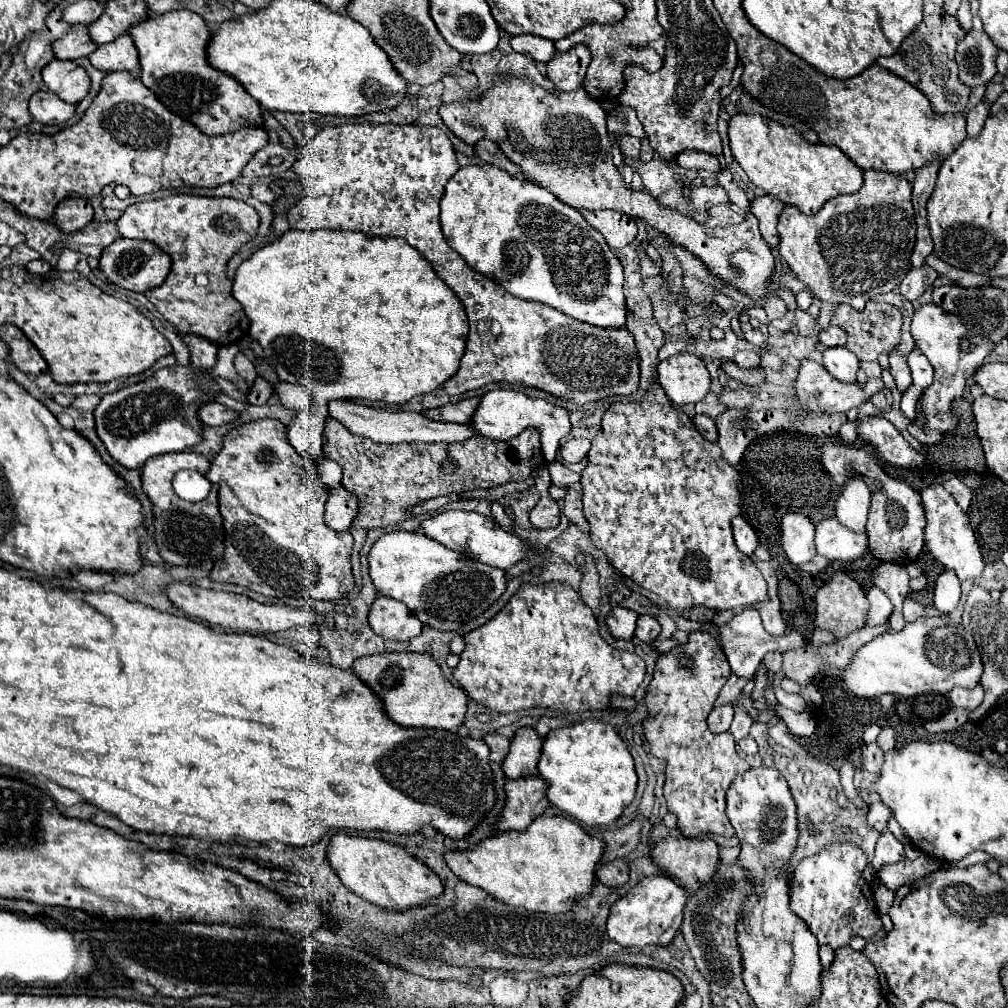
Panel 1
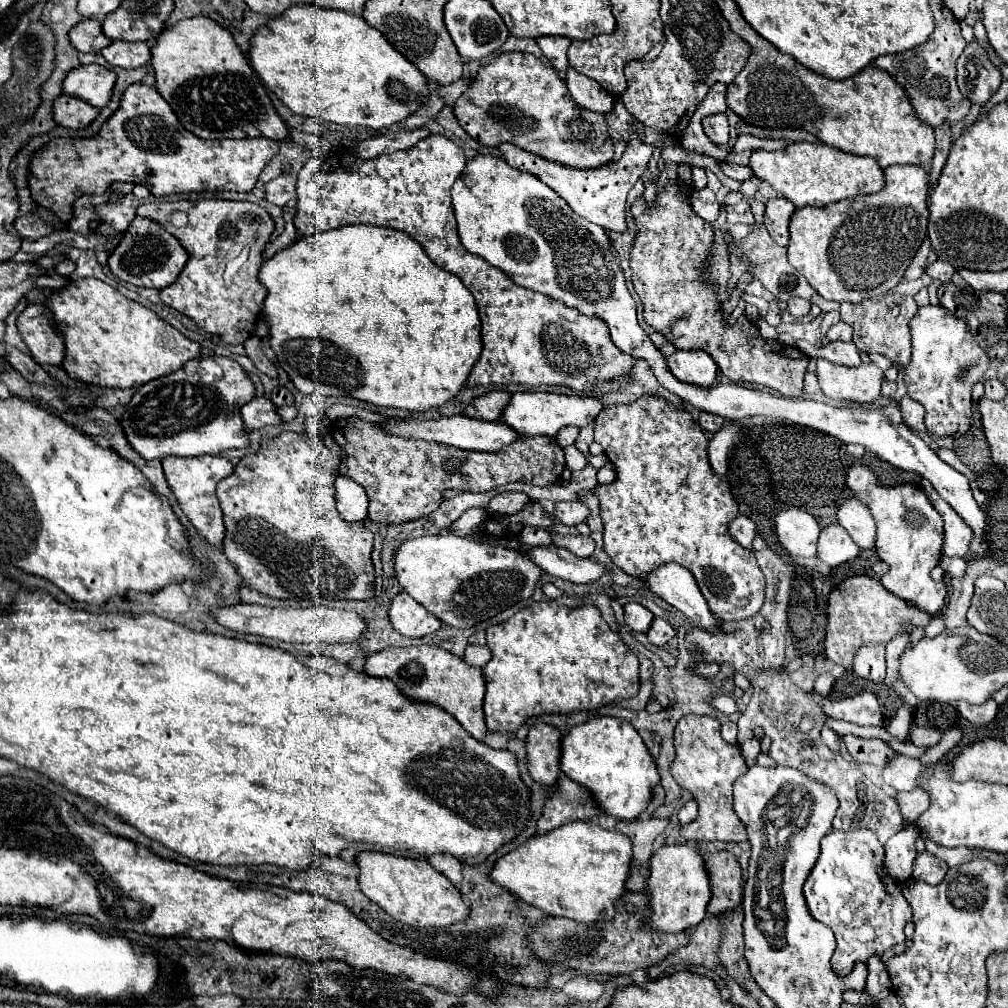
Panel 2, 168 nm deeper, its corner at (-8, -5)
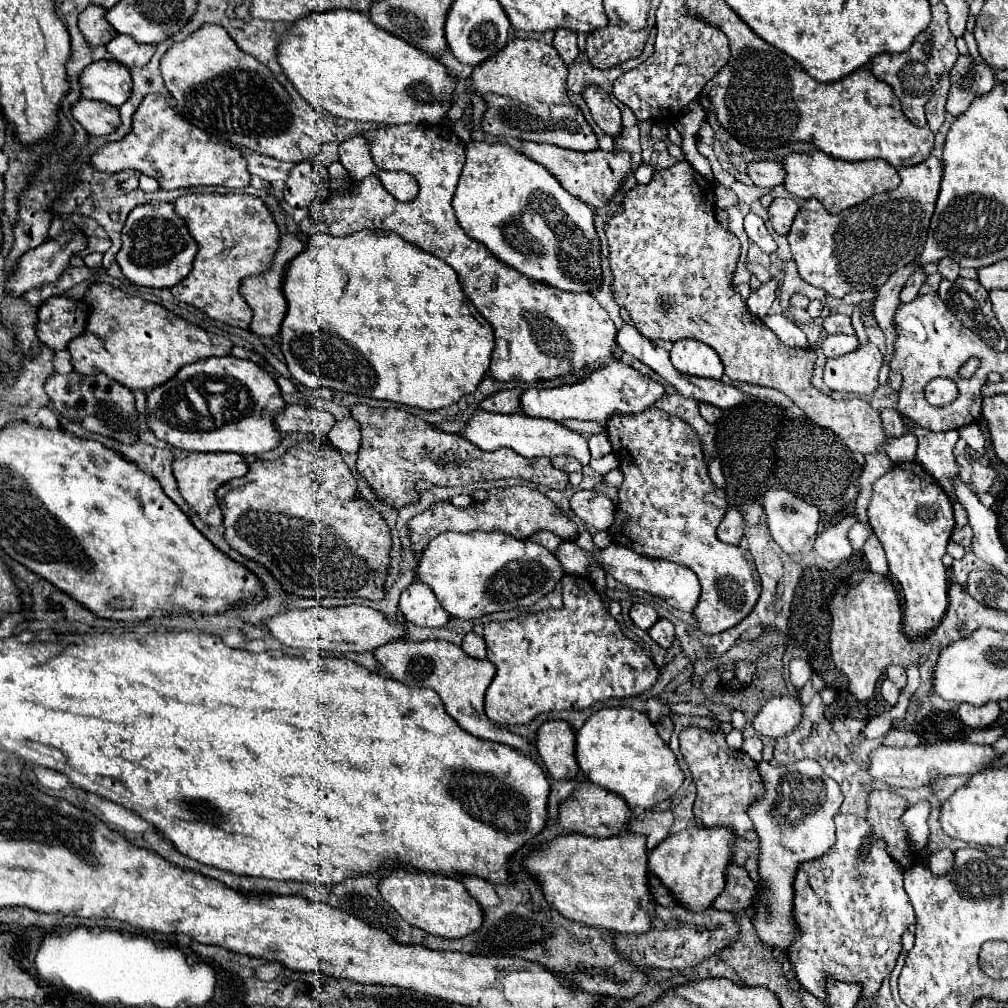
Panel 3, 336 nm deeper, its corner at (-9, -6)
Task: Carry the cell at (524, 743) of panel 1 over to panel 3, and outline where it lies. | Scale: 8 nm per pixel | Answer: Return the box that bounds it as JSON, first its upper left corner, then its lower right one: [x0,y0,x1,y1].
[537,722,579,782]

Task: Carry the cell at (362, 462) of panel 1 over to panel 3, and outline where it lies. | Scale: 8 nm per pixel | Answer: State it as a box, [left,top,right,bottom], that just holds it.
[349,404,569,508]

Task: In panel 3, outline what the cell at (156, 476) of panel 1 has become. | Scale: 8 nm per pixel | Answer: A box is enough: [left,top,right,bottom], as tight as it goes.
[173,452,247,528]

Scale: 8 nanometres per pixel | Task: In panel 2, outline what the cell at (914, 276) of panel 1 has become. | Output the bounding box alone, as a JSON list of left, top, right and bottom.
[928,261,954,283]

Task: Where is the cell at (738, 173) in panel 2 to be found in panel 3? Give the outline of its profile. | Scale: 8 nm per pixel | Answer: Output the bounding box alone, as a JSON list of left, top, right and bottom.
[747,160,783,188]

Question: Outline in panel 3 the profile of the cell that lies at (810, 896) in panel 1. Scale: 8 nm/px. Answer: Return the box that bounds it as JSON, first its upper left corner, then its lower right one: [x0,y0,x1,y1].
[789,814,915,1000]

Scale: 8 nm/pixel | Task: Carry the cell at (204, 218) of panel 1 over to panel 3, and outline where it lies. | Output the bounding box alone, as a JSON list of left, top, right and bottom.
[171,194,281,330]

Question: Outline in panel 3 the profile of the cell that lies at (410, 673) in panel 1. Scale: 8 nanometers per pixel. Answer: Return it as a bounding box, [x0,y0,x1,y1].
[373,640,527,752]

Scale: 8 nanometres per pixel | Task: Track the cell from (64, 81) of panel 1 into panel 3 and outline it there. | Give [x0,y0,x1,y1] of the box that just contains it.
[79,60,131,106]

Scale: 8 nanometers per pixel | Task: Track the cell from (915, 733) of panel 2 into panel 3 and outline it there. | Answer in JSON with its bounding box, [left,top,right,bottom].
[885,730,921,748]

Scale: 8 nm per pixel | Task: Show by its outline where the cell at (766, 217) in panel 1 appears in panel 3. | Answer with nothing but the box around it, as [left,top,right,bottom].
[767,198,799,236]

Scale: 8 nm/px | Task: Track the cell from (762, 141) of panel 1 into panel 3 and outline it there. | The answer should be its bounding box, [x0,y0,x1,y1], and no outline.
[781,150,901,214]

